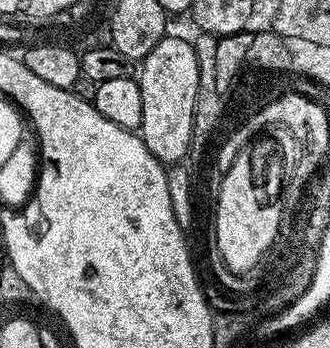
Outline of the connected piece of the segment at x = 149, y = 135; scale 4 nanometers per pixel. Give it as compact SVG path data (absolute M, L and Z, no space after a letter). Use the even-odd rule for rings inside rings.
M166 36L141 59L139 69L143 92L141 139L161 163L184 163L192 142L192 117L195 116L196 92L199 91L200 72L203 69L203 63L197 59L197 50L185 38Z

